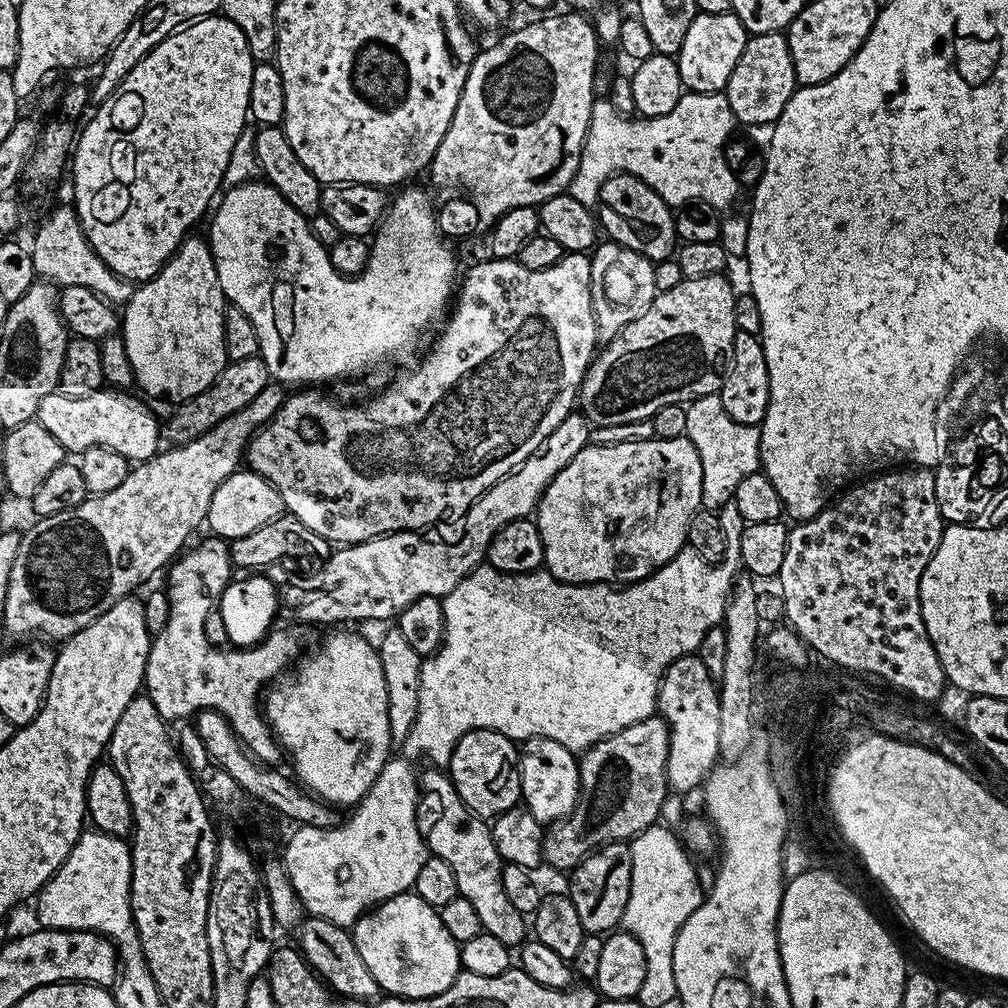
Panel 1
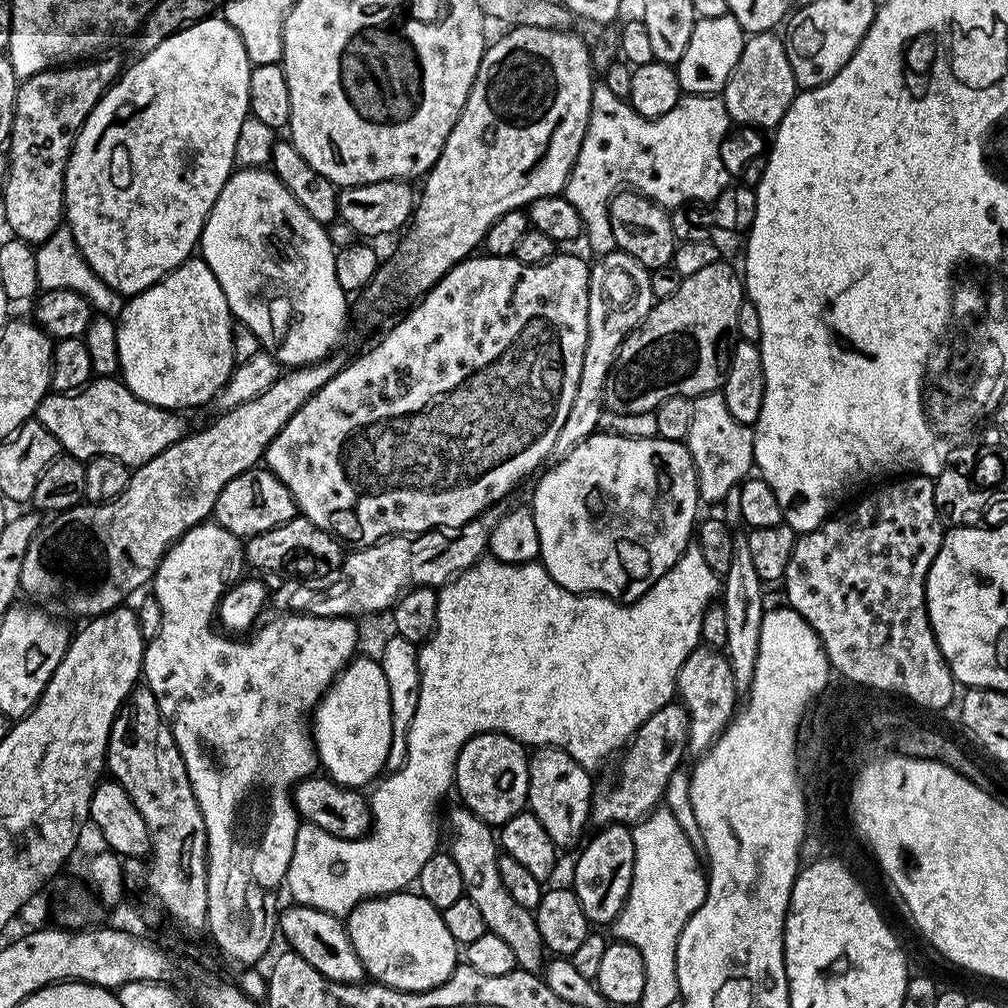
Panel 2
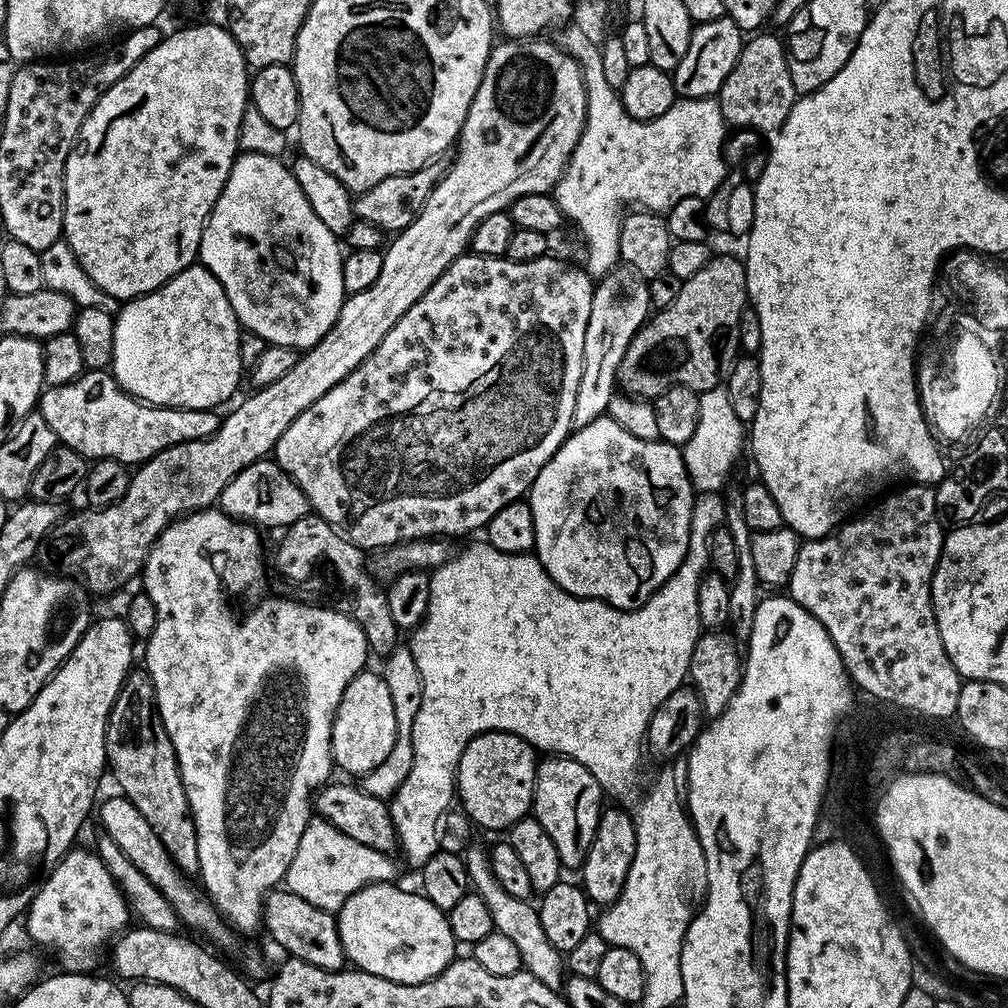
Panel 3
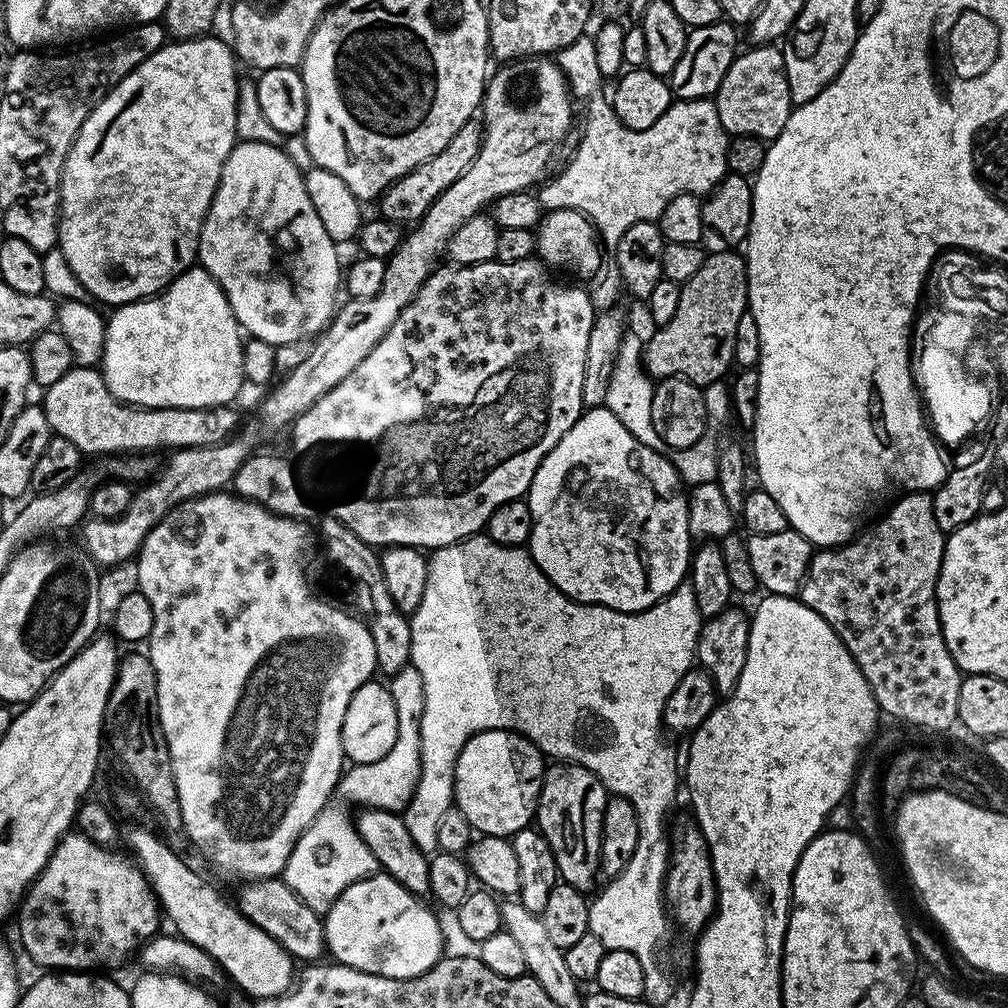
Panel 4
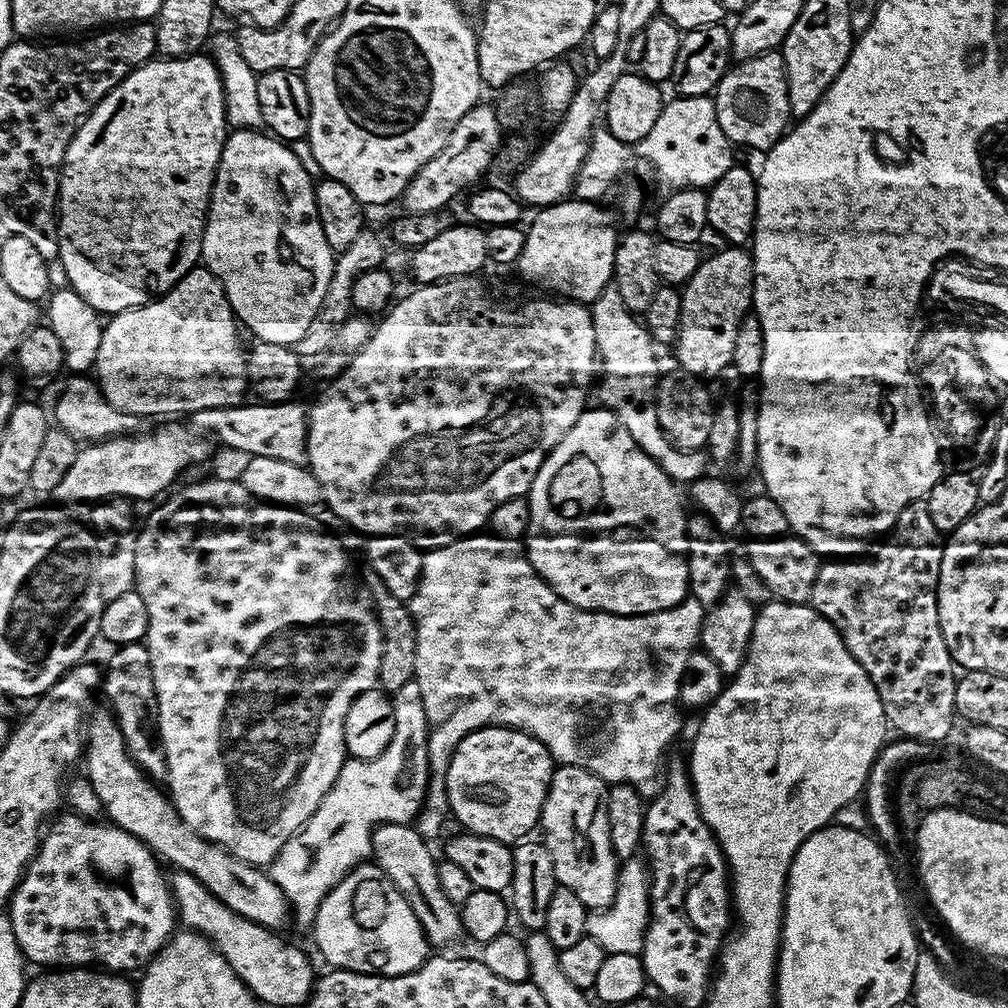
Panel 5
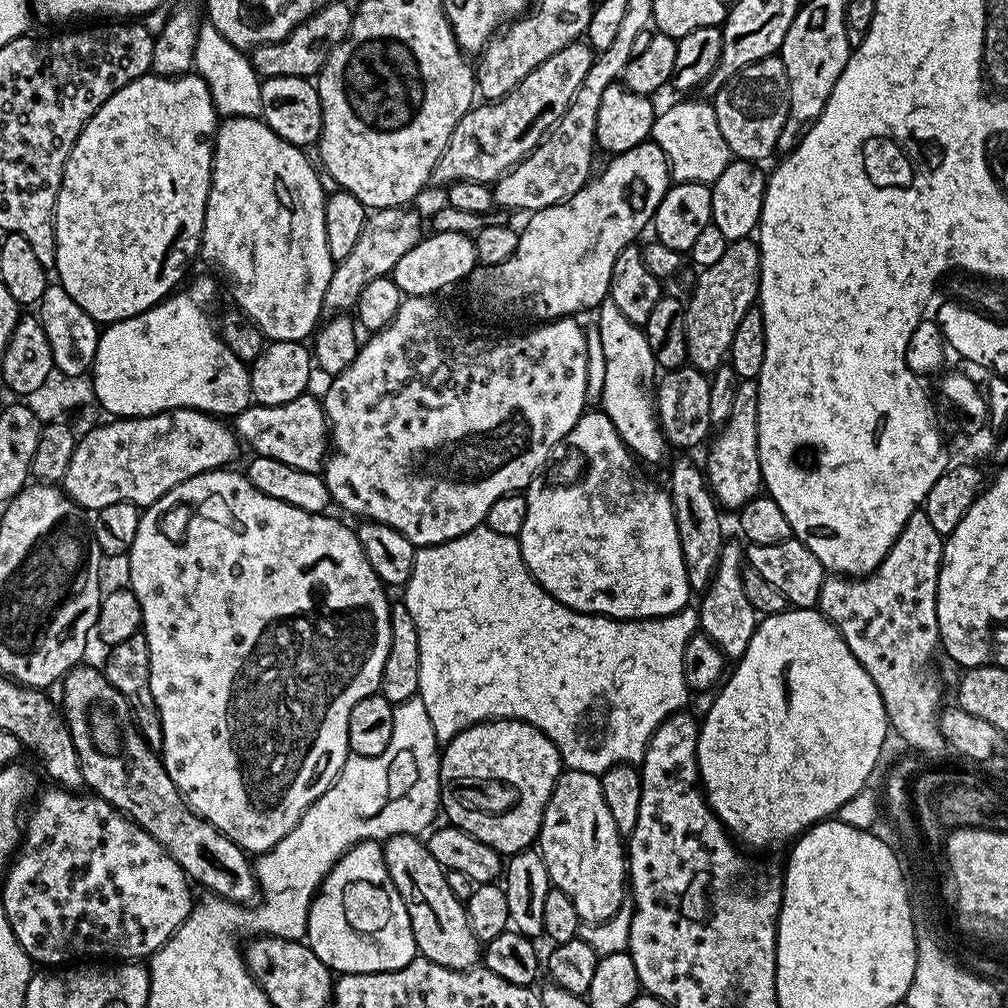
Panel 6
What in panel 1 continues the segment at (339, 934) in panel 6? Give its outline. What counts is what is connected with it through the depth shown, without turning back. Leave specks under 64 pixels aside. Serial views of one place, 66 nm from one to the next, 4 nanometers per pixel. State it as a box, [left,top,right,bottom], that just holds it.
[350,891,460,1000]

